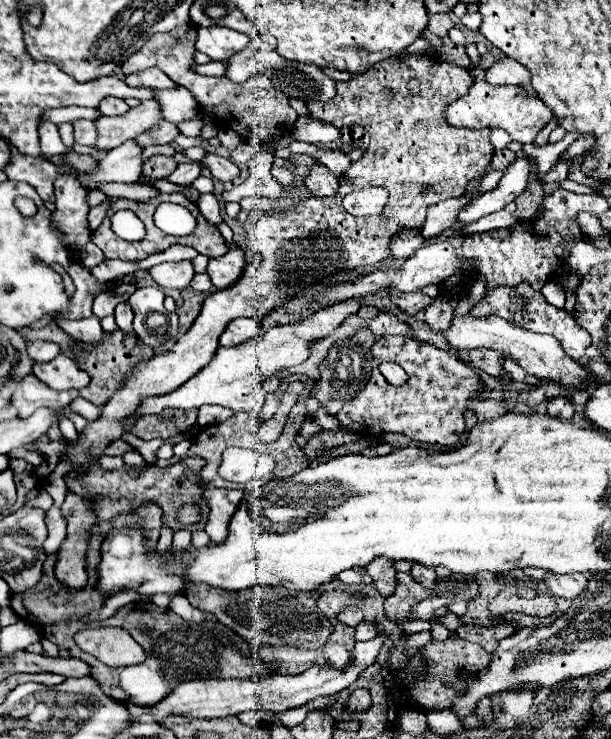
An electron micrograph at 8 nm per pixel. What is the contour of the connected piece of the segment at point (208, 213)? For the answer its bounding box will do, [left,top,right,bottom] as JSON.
[197,194,223,224]

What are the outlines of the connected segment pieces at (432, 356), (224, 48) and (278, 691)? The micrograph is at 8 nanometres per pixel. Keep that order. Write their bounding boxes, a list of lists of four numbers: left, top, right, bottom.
[[337,336,483,448],[197,26,249,60],[125,634,387,722]]

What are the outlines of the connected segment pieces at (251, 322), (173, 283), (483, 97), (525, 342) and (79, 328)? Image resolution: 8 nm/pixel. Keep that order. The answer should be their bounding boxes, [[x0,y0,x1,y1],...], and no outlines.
[[219,318,259,346],[149,260,193,290],[445,80,553,144],[443,316,587,386],[53,316,101,342]]

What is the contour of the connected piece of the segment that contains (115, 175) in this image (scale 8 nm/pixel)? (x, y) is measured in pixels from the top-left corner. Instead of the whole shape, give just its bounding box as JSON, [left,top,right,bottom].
[77,140,141,190]

